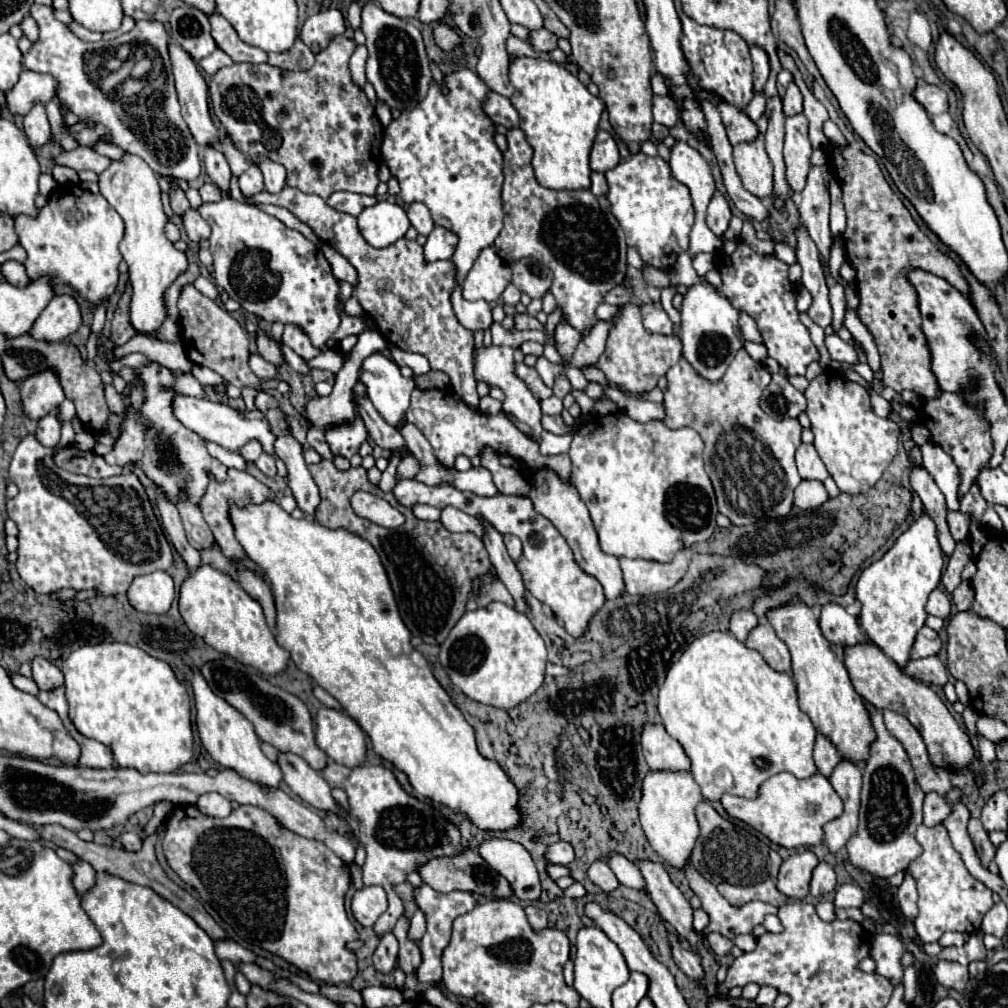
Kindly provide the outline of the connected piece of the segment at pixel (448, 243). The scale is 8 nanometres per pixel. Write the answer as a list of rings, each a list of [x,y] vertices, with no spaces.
[[[434,228],[424,244],[424,258],[426,262],[448,260],[452,258],[458,244],[458,236],[446,228]]]

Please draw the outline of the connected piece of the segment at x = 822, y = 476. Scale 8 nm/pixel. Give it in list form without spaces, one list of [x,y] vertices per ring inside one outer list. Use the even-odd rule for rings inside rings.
[[[802,444],[796,450],[796,466],[802,478],[806,480],[826,480],[828,478],[828,470],[822,462],[822,458],[818,456],[816,448],[812,444]]]

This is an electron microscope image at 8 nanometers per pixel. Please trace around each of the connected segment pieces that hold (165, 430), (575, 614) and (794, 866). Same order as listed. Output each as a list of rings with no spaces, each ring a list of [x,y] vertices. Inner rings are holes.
[[[150,362],[148,366],[142,366],[136,370],[142,380],[144,380],[144,390],[146,390],[146,402],[142,406],[142,428],[140,428],[140,414],[134,412],[132,408],[126,410],[124,416],[124,424],[122,424],[122,436],[116,440],[114,450],[110,454],[104,456],[104,460],[108,464],[118,464],[118,466],[126,466],[130,462],[140,462],[144,472],[148,474],[148,478],[162,486],[162,492],[170,498],[176,500],[178,496],[178,486],[186,486],[186,496],[192,502],[200,502],[204,490],[206,490],[206,482],[208,482],[208,474],[212,472],[218,480],[222,480],[226,476],[226,466],[222,466],[216,458],[212,458],[204,446],[204,440],[194,434],[192,430],[186,430],[172,414],[172,398],[174,392],[172,390],[162,390],[162,386],[170,386],[176,378],[170,374],[168,368]]]
[[[398,482],[394,488],[394,496],[404,506],[414,506],[418,502],[430,504],[434,508],[454,506],[472,516],[484,516],[500,534],[514,534],[522,540],[524,550],[520,560],[516,562],[518,572],[522,574],[526,590],[536,596],[542,604],[548,604],[552,612],[564,622],[564,628],[574,638],[580,638],[592,616],[604,606],[604,592],[596,578],[590,578],[582,572],[574,560],[574,554],[562,534],[554,528],[554,524],[540,516],[530,498],[524,496],[504,496],[498,494],[494,498],[474,498],[474,494],[466,494],[462,490],[454,490],[454,486],[426,486],[422,482]]]
[[[810,850],[802,854],[792,854],[780,866],[778,874],[778,890],[788,898],[804,898],[810,888],[810,876],[816,868],[818,858]]]

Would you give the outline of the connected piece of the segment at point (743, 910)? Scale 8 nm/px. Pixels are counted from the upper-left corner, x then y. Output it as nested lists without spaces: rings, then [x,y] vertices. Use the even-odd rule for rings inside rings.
[[[690,860],[684,864],[684,874],[686,874],[686,880],[688,880],[688,884],[690,884],[692,892],[700,898],[702,908],[704,908],[704,910],[706,910],[706,914],[710,916],[710,924],[702,930],[702,934],[704,934],[704,936],[708,936],[710,932],[718,932],[718,934],[722,934],[722,936],[726,936],[726,938],[734,940],[738,934],[752,932],[752,928],[754,928],[754,926],[762,924],[766,914],[776,914],[776,912],[778,912],[778,910],[776,910],[776,906],[772,906],[772,904],[768,904],[768,902],[748,902],[748,904],[740,906],[740,908],[730,906],[730,904],[728,904],[728,902],[720,896],[720,892],[716,890],[716,886],[714,886],[712,882],[708,882],[706,878],[702,878],[702,874],[700,874],[700,872],[698,872],[692,864],[690,864]]]

